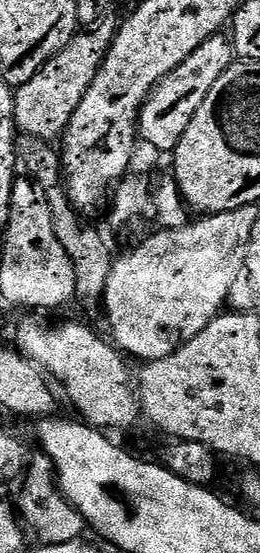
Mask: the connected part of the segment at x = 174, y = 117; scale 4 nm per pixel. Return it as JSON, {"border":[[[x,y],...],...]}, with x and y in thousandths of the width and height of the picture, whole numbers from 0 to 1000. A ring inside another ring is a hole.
{"border":[[[842,61],[800,69],[765,87],[738,90],[738,98],[723,98],[723,105],[677,127],[662,127],[662,134],[646,134],[612,148],[562,181],[538,212],[538,246],[600,273],[665,277],[692,250],[708,250],[708,235],[738,221],[754,199],[769,199],[785,177],[800,177],[800,163],[815,163],[831,141],[846,141],[846,134],[862,134],[885,123],[892,80],[862,67],[865,63]]]}

